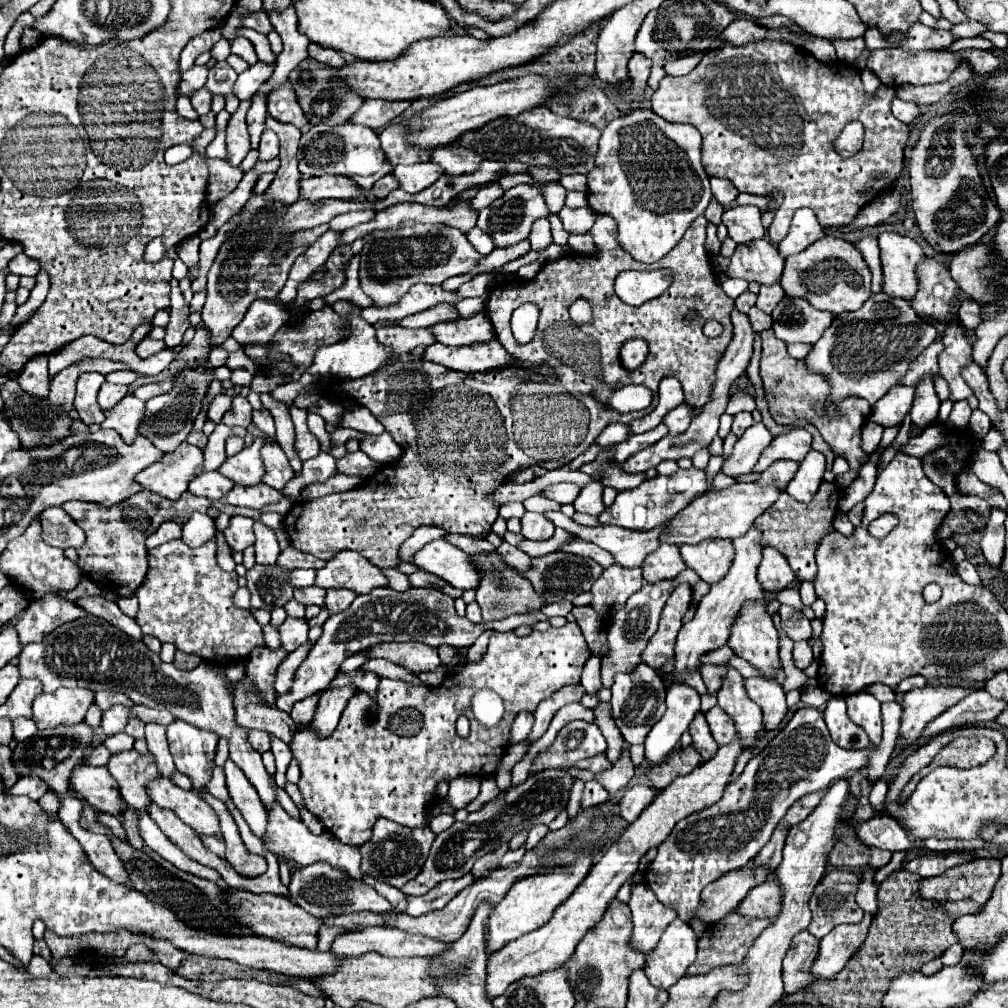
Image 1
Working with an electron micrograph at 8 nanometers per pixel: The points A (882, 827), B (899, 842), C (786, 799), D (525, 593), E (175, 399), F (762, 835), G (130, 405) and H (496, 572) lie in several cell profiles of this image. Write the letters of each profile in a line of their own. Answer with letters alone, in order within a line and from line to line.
A B
C F
D H
E
G

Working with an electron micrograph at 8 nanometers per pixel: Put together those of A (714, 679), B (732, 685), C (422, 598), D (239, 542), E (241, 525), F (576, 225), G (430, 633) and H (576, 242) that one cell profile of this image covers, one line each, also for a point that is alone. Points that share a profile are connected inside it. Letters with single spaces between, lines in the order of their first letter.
A
B
C G
D E
F
H

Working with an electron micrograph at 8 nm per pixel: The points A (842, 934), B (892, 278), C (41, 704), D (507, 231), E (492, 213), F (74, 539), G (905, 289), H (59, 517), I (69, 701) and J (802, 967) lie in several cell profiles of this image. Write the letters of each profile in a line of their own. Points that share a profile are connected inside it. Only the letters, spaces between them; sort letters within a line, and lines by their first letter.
A
B G
C I
D E
F H
J

